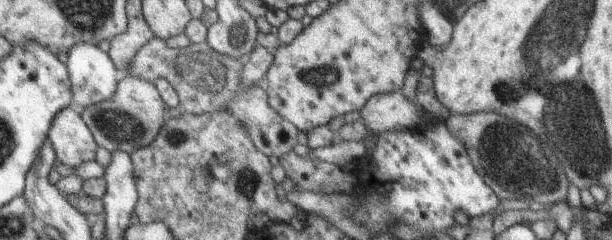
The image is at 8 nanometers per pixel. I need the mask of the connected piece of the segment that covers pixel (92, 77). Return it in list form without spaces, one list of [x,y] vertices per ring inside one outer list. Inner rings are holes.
[[[79,42],[67,56],[74,101],[83,110],[109,100],[120,79],[120,74],[107,52],[96,44]]]

